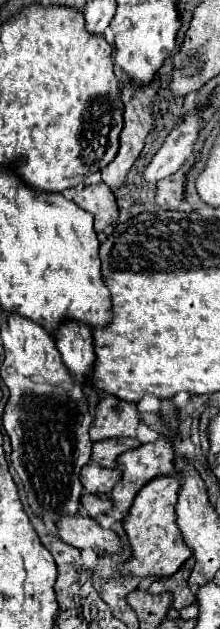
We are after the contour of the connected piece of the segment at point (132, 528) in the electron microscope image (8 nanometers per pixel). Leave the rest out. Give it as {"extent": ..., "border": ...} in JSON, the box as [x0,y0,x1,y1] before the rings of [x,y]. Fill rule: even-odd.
{"extent":[120,475,192,577],"border":[[[180,475],[156,477],[156,481],[150,481],[136,495],[130,515],[124,521],[124,529],[132,545],[132,559],[120,569],[122,573],[132,573],[136,577],[168,577],[174,575],[180,565],[192,555],[192,549],[184,545],[180,527],[176,525],[176,501],[180,485]]]}

